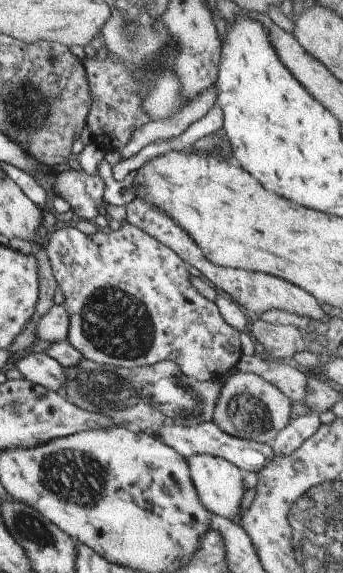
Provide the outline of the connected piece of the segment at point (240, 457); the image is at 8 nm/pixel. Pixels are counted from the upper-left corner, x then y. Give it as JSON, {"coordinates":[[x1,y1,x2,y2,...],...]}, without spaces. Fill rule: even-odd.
{"coordinates":[[200,422,196,426,160,426,152,434,154,434,155,439,158,438,164,446,174,450,182,458,189,458,194,454,221,457,233,466,236,466,244,474,258,472,258,470,261,470,270,462,270,458,275,456,272,450,270,450,269,444,256,443,255,441,229,436,212,422]]}

